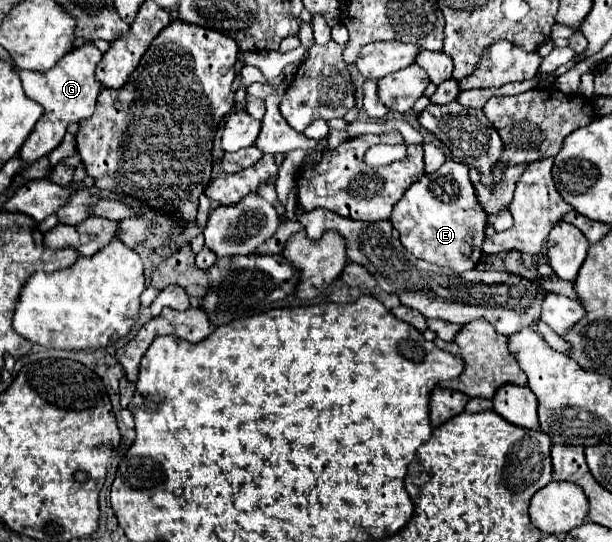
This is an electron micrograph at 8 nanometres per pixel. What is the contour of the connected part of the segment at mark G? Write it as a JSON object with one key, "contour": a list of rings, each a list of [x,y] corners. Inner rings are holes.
{"contour":[[[84,44],[84,46],[78,46],[78,48],[70,50],[68,54],[64,54],[56,62],[56,66],[52,66],[46,72],[28,72],[28,70],[18,72],[26,96],[44,108],[40,122],[36,122],[32,134],[28,136],[28,142],[24,142],[24,146],[20,148],[20,158],[24,162],[32,164],[38,158],[50,154],[62,142],[68,124],[80,122],[80,120],[92,116],[96,98],[102,90],[102,86],[94,78],[94,70],[100,60],[102,60],[102,52],[94,44]]]}

